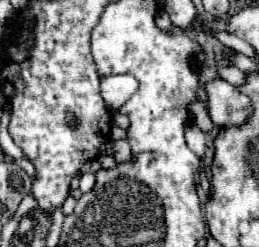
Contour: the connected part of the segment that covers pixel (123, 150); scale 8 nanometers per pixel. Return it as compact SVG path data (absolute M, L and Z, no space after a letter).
M124 139L112 141L112 145L114 145L114 159L116 159L116 163L124 163L124 161L130 161L132 159L130 145Z

